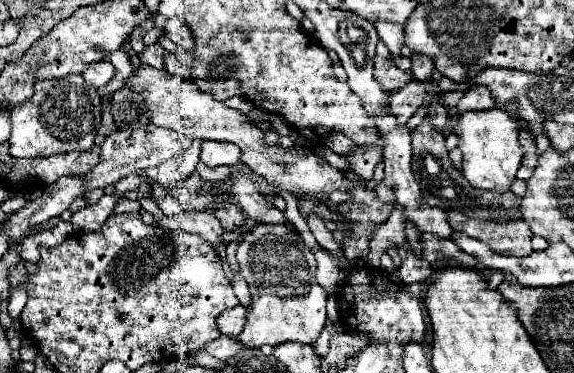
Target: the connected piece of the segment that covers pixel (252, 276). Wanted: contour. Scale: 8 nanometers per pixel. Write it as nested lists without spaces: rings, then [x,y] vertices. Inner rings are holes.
[[[259,223],[251,233],[243,235],[237,247],[237,261],[253,297],[245,329],[237,341],[245,347],[275,347],[287,341],[313,345],[327,321],[325,303],[329,295],[315,279],[317,261],[301,235],[289,231],[285,225]]]

